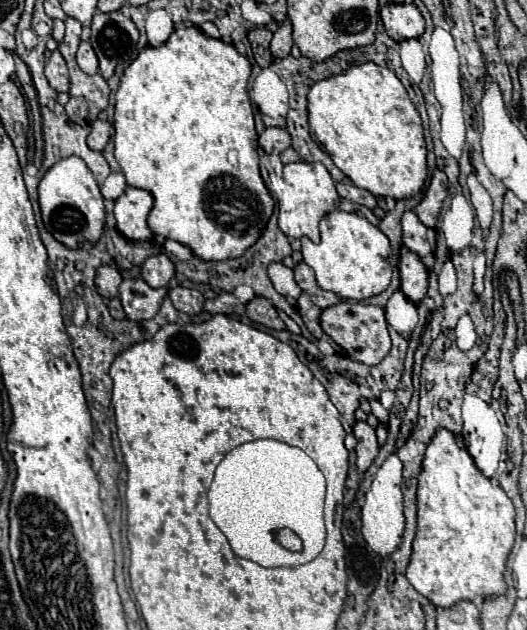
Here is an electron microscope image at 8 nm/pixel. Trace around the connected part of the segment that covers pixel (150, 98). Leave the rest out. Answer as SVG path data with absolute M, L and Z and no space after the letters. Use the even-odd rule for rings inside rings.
M178 26L164 46L158 46L158 48L146 46L138 54L138 58L126 68L126 72L120 80L120 88L115 94L114 156L120 164L126 184L132 188L142 188L142 190L150 192L154 198L154 206L148 214L148 226L150 226L152 234L160 234L164 238L170 238L170 240L176 240L176 242L188 246L192 250L192 254L196 258L202 258L204 262L240 258L262 236L262 230L266 228L266 222L274 210L274 200L272 200L268 188L264 186L260 170L258 170L258 134L256 134L254 112L252 112L252 104L250 104L248 88L246 88L248 78L250 78L250 62L244 56L240 56L232 44L214 40L194 26L192 28Z

